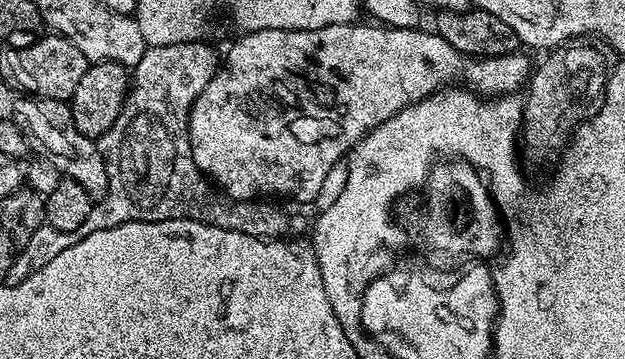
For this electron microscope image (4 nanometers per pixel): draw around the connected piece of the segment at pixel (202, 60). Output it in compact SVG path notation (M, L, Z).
M202 42L172 44L171 46L146 47L143 58L132 69L129 95L121 108L115 126L107 130L107 134L98 136L95 143L101 152L103 162L107 166L109 189L107 194L94 203L91 214L87 214L87 222L83 222L81 236L95 234L95 230L107 230L127 222L159 222L160 220L194 220L207 226L219 226L219 230L247 234L260 240L280 240L289 228L289 216L280 208L280 203L270 202L265 198L232 200L224 192L218 190L195 166L195 158L191 154L189 141L189 109L203 94L207 82L217 72L219 56L216 56Z

